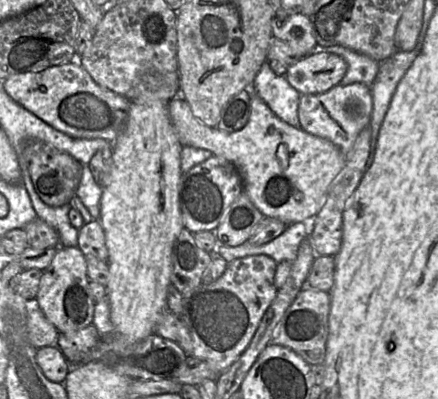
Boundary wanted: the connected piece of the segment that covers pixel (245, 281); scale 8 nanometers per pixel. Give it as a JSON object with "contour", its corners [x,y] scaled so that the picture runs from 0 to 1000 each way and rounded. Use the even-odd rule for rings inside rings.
{"contour":[[[584,637],[521,657],[511,684],[493,704],[459,712],[429,734],[416,737],[411,799],[434,827],[441,852],[438,880],[429,890],[457,897],[479,912],[500,937],[514,932],[557,882],[573,857],[594,805],[632,739],[626,712],[630,654],[612,639]]]}

